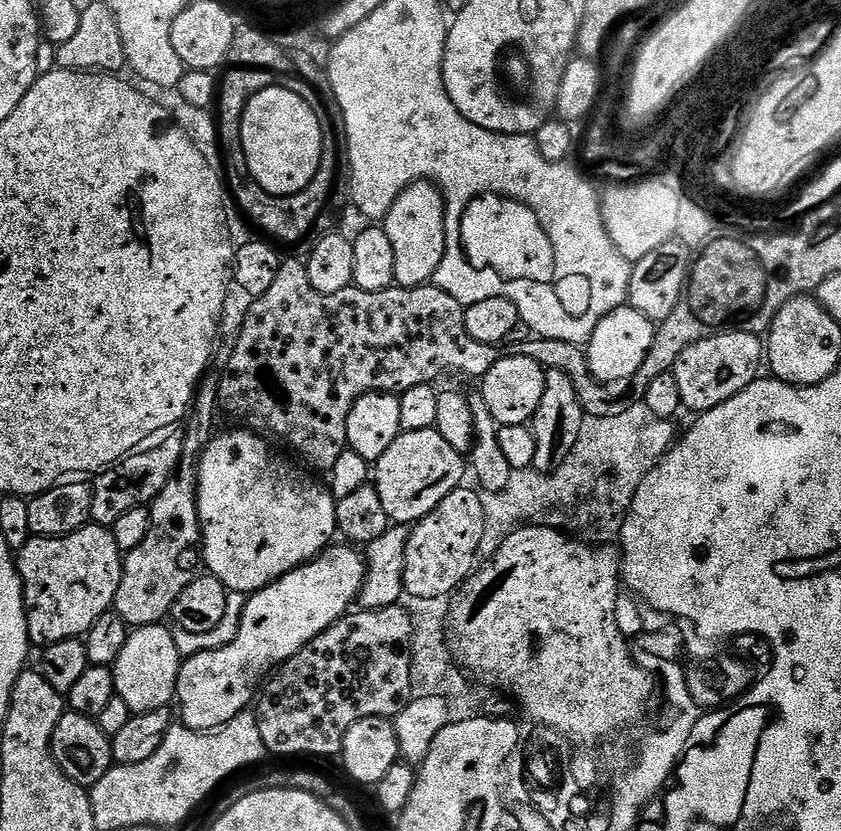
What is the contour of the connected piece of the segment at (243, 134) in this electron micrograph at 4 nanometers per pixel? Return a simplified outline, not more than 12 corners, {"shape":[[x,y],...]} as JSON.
{"shape":[[283,86],[242,114],[248,173],[293,196],[325,159],[317,109]]}

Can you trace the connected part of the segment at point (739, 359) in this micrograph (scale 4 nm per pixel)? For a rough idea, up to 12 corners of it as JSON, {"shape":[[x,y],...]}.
{"shape":[[720,330],[674,369],[681,405],[699,414],[761,375],[761,337]]}

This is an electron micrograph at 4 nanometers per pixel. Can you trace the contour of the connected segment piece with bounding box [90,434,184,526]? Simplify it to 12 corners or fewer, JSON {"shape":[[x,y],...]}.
{"shape":[[183,435],[125,456],[91,481],[91,523],[151,505],[176,473]]}

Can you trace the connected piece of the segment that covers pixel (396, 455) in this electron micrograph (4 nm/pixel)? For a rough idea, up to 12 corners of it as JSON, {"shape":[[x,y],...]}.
{"shape":[[435,428],[374,464],[389,521],[411,526],[461,487],[466,460]]}

